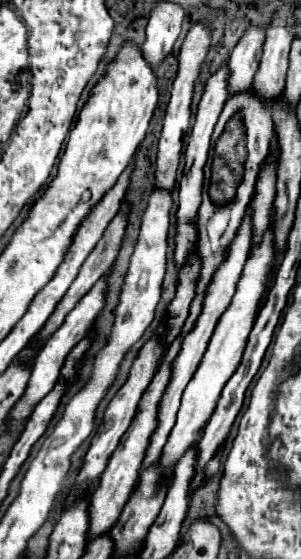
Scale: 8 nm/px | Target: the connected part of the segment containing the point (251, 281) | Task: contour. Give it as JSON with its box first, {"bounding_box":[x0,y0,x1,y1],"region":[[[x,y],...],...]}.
{"bounding_box":[158,227,274,469],"region":[[[272,227],[264,233],[264,239],[258,247],[252,247],[250,251],[250,257],[244,265],[244,273],[238,281],[238,289],[236,289],[236,295],[230,303],[230,307],[226,309],[226,313],[220,317],[218,325],[216,325],[216,331],[210,339],[210,345],[200,361],[200,367],[198,371],[194,373],[192,381],[188,383],[184,395],[182,395],[182,405],[180,405],[180,411],[178,411],[178,421],[168,437],[168,443],[162,451],[162,457],[158,459],[160,461],[160,467],[164,469],[174,469],[174,465],[180,461],[180,457],[186,453],[186,449],[196,441],[198,433],[202,431],[202,427],[208,423],[208,419],[212,417],[212,411],[216,409],[216,401],[222,393],[222,387],[226,385],[228,377],[234,375],[236,367],[240,365],[240,359],[242,359],[242,353],[244,353],[244,345],[248,341],[248,333],[252,331],[252,325],[254,325],[254,319],[256,319],[256,313],[260,309],[260,301],[266,293],[266,281],[268,281],[268,269],[274,261],[274,241],[272,241]]]}

